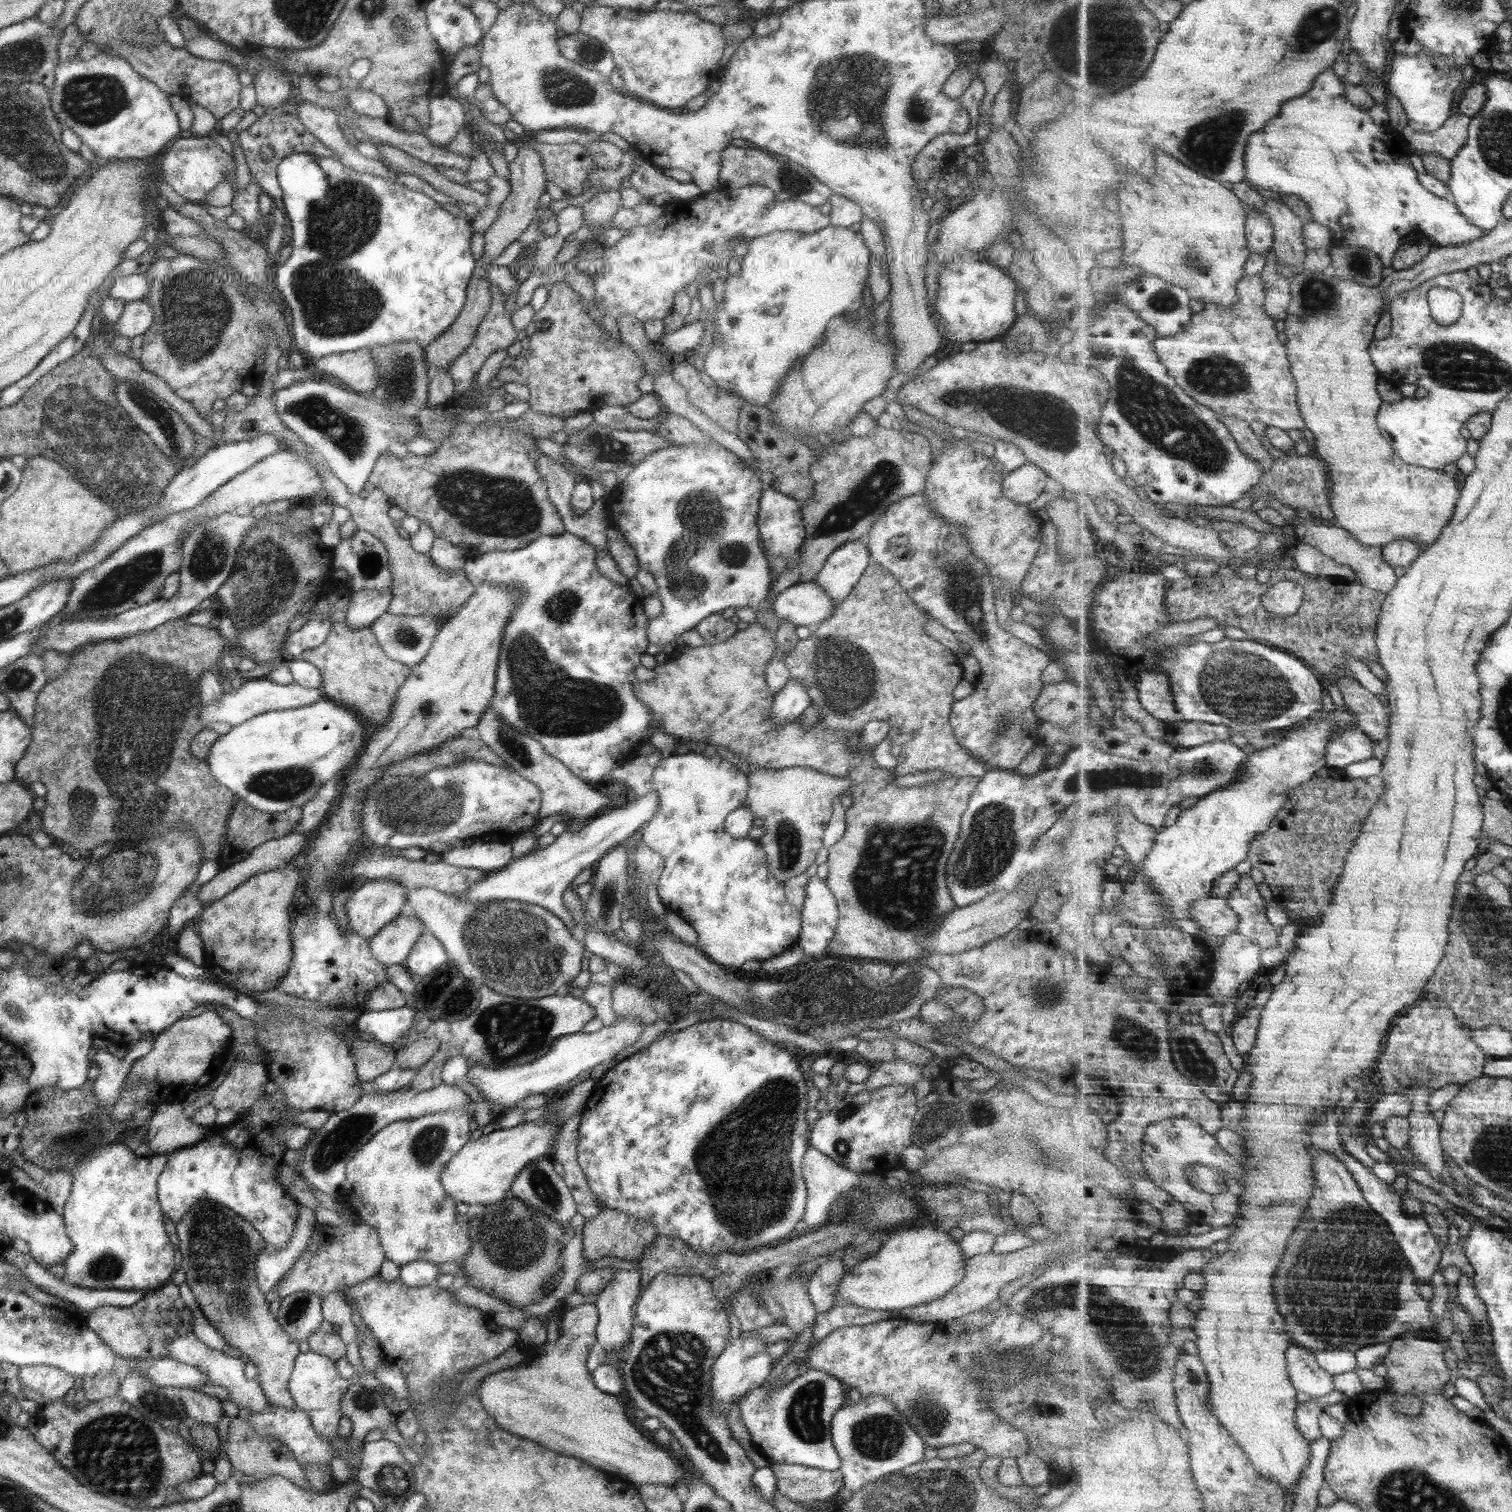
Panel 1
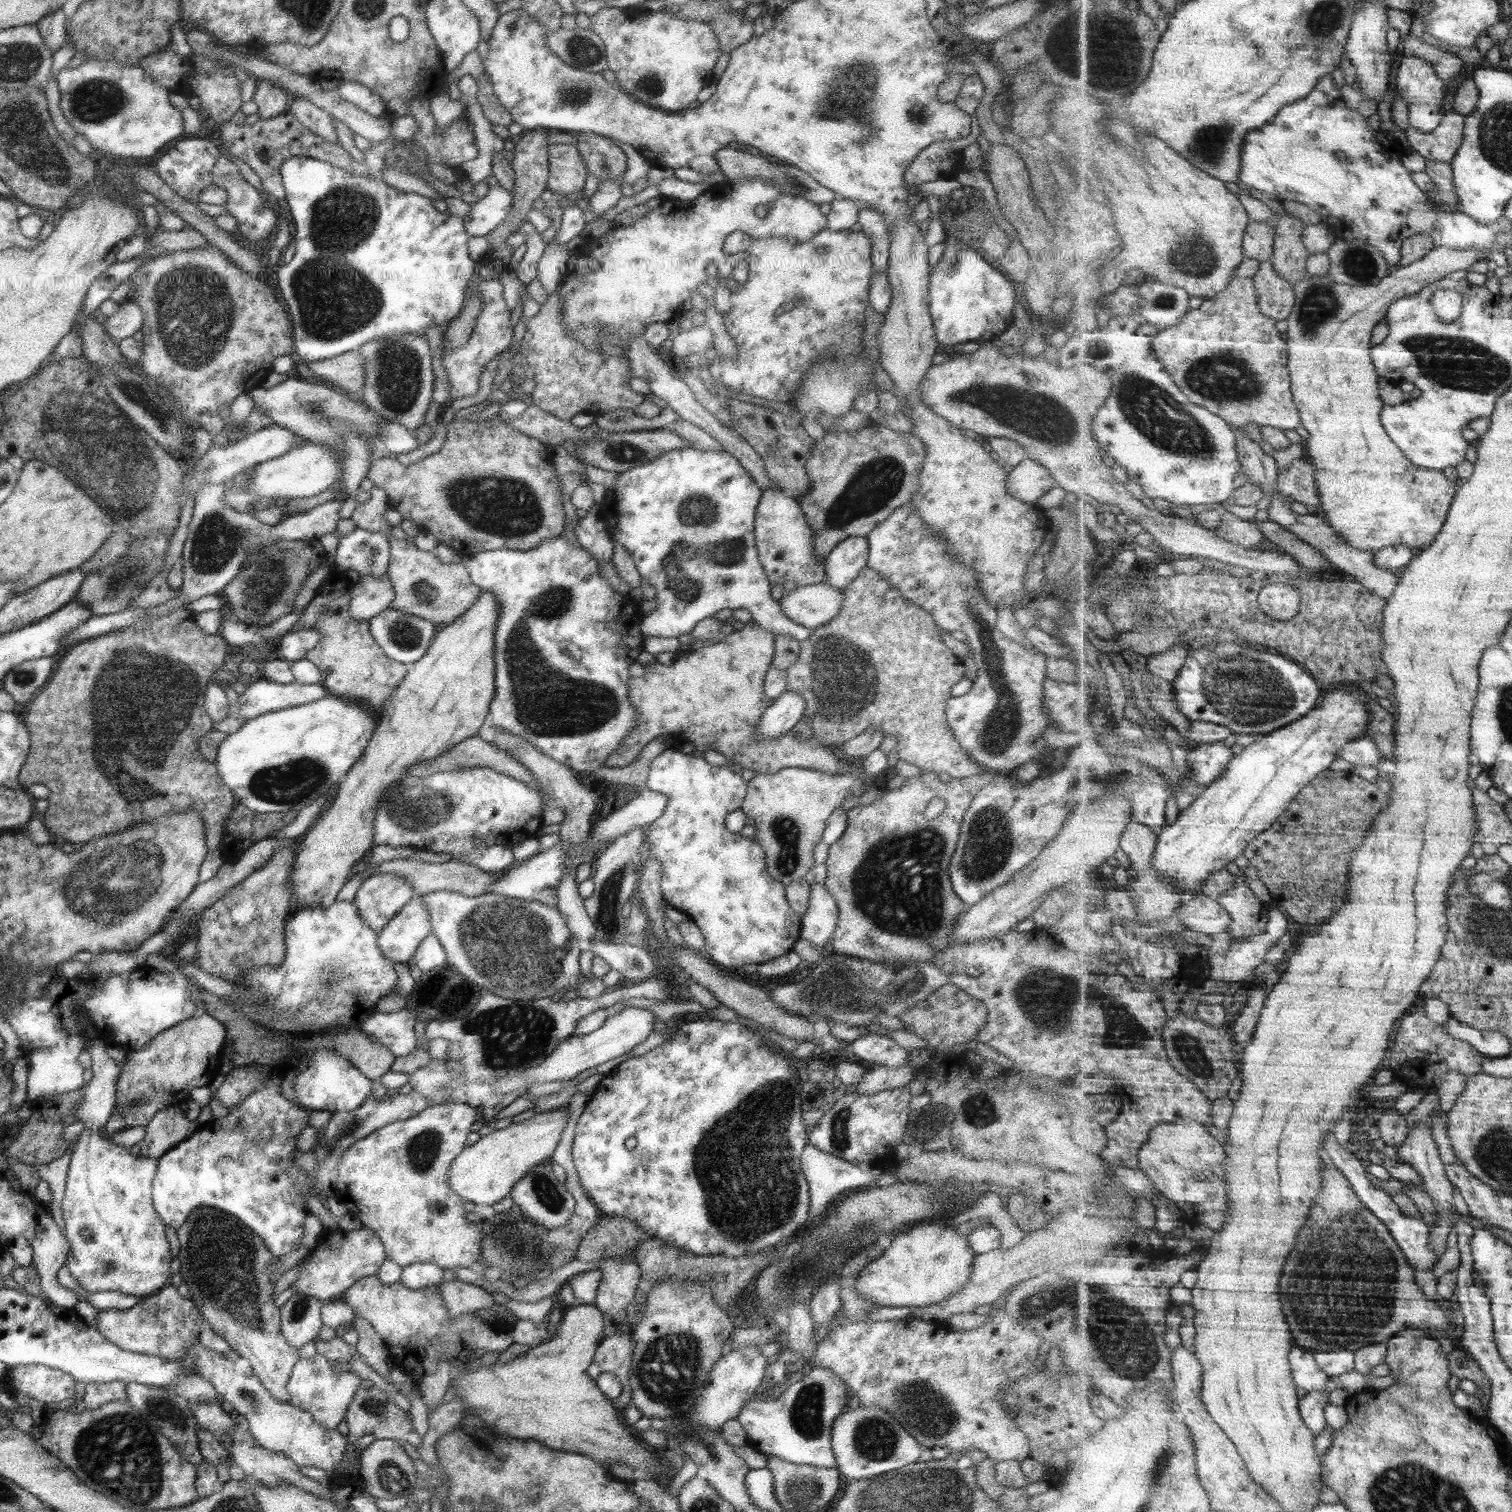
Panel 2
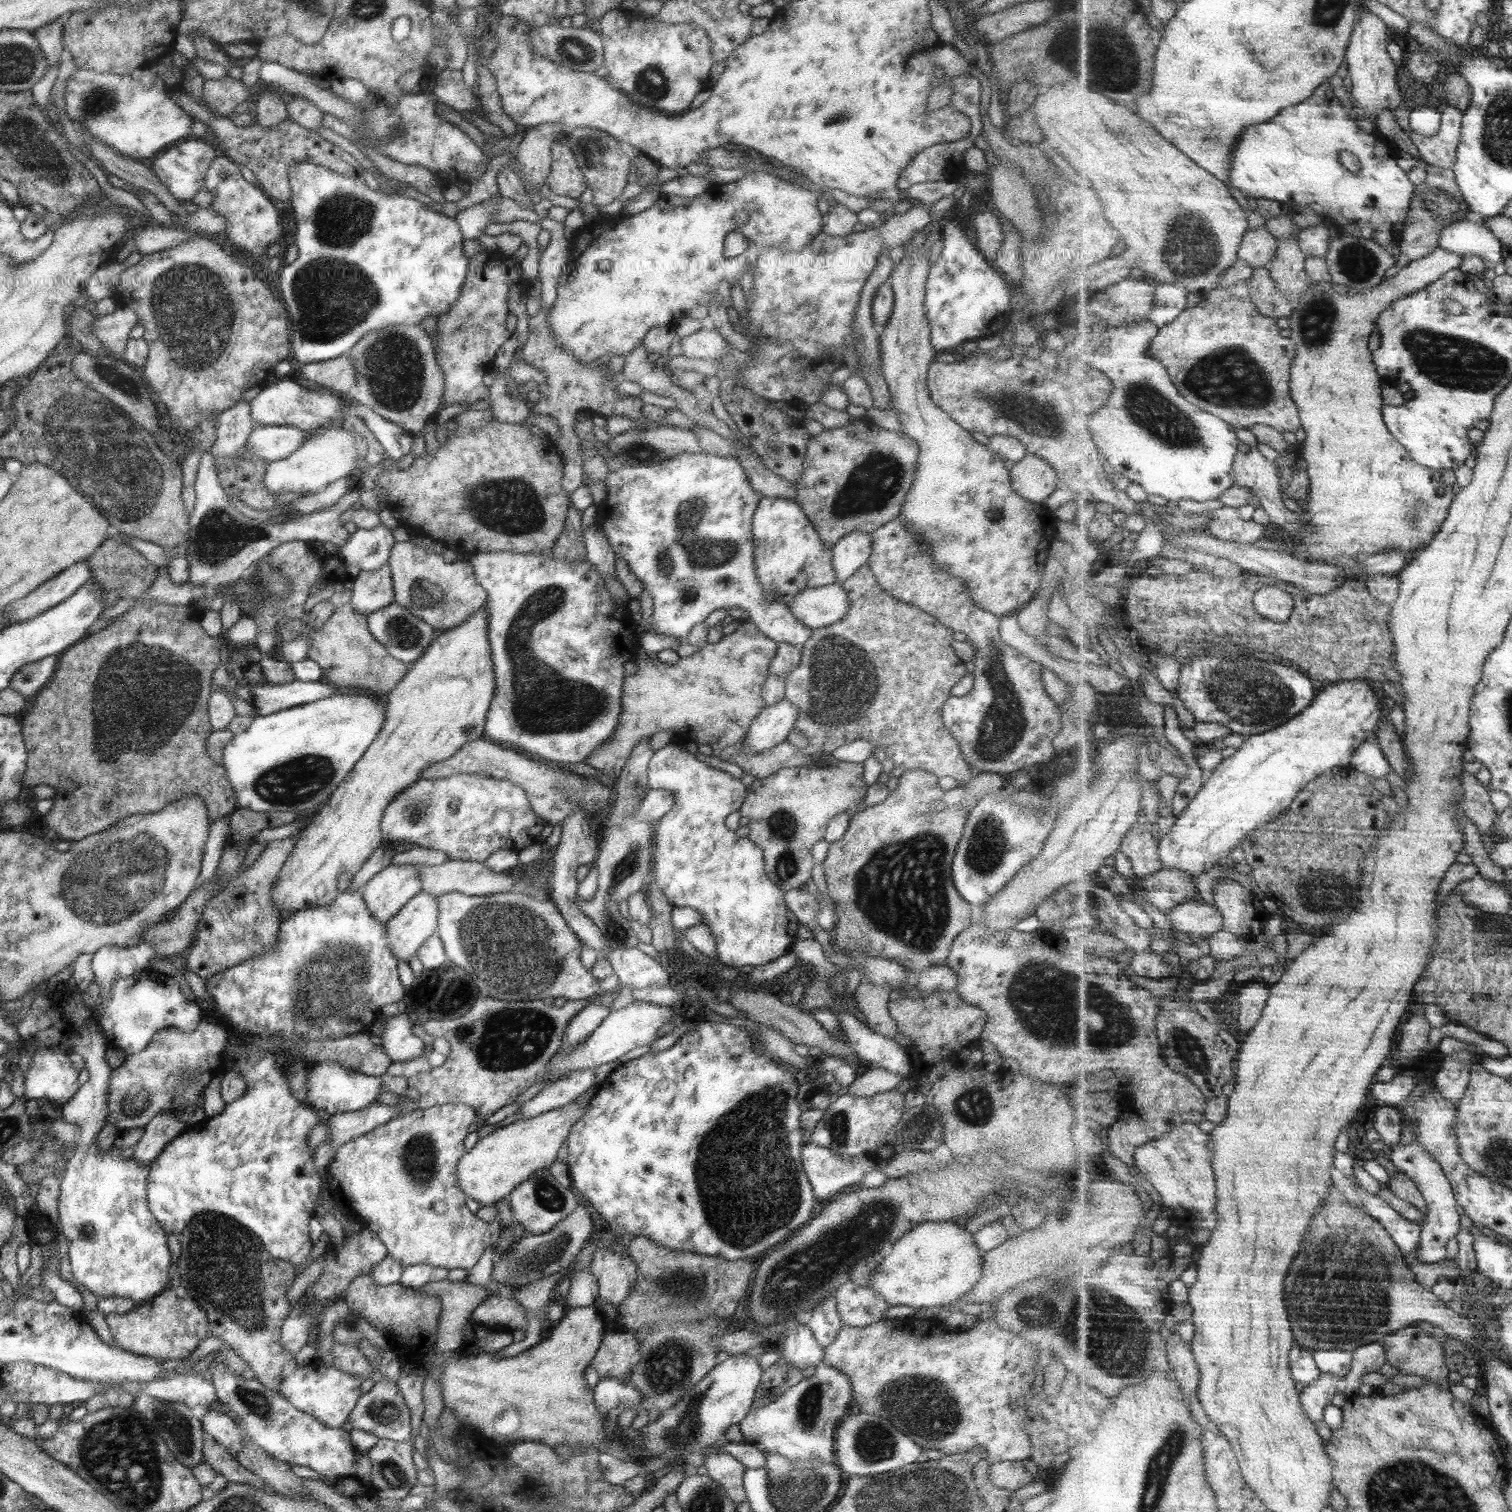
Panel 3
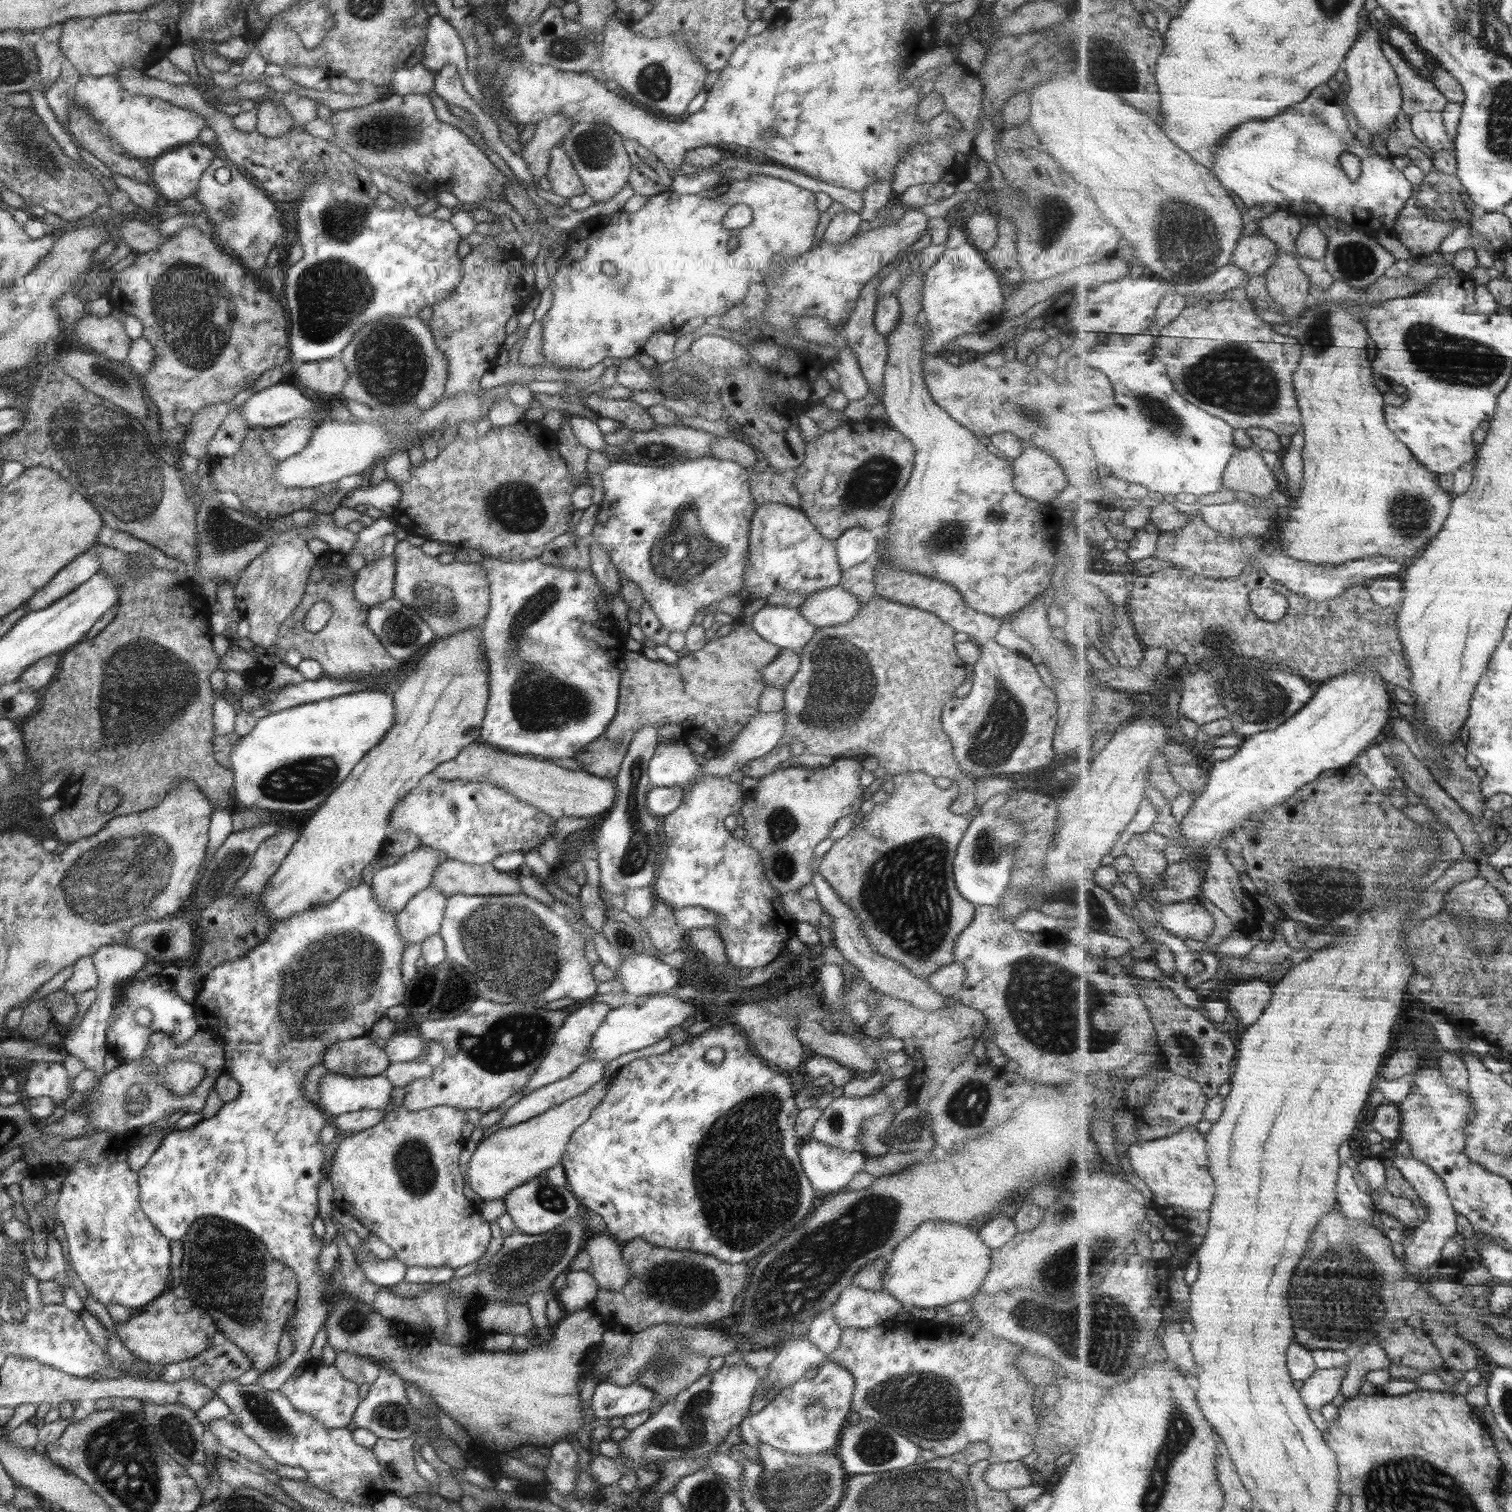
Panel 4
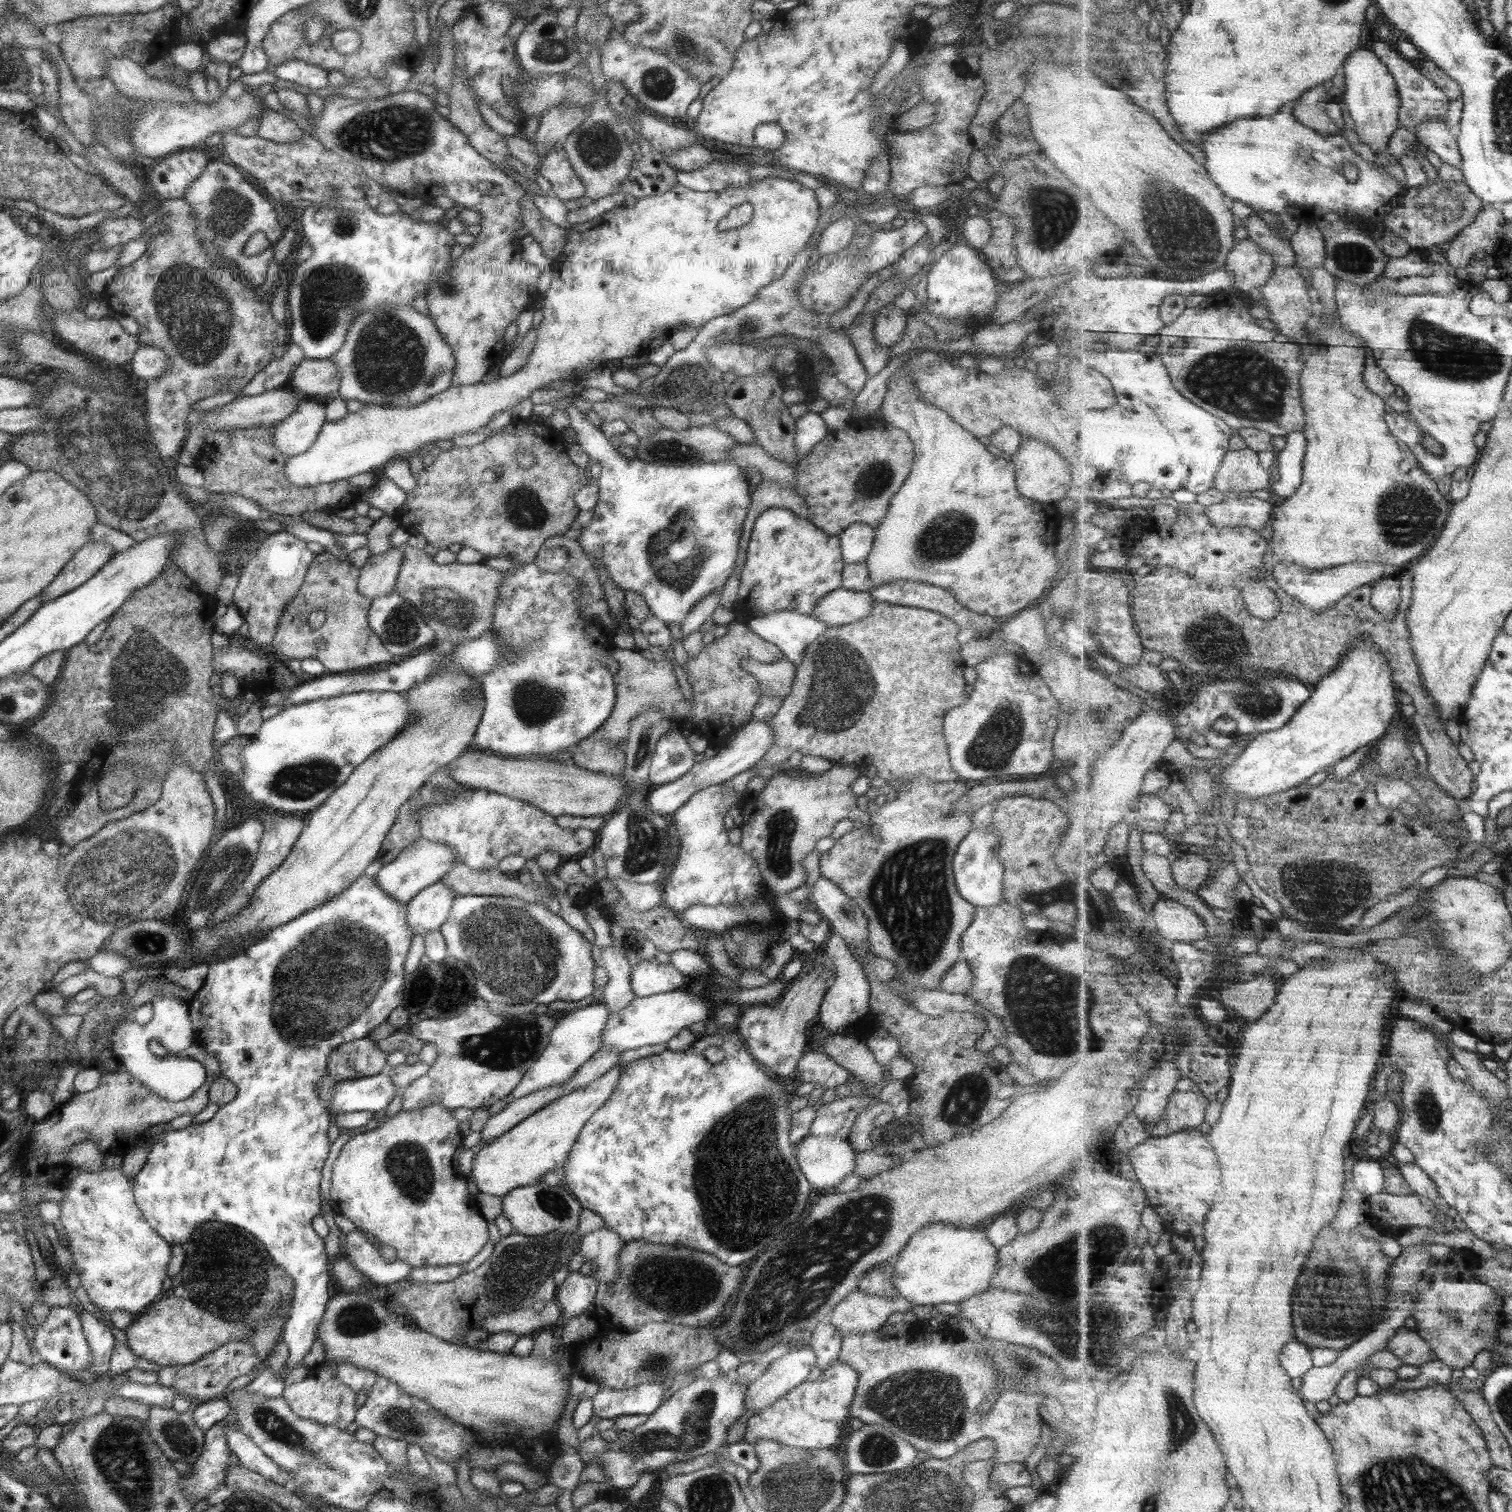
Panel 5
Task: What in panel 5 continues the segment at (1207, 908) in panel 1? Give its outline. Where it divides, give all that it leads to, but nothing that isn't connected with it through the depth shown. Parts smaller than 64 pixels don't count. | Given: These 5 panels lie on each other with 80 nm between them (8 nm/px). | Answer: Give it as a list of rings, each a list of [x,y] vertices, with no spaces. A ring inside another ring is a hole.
[[[1160,896],[1154,902],[1152,911],[1158,934],[1166,943],[1192,943],[1207,939],[1206,922],[1191,907]]]

